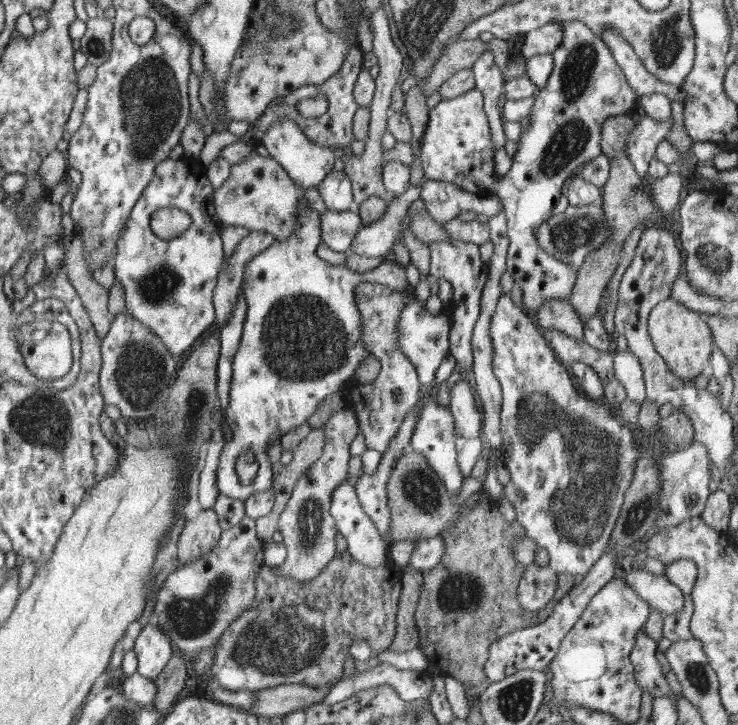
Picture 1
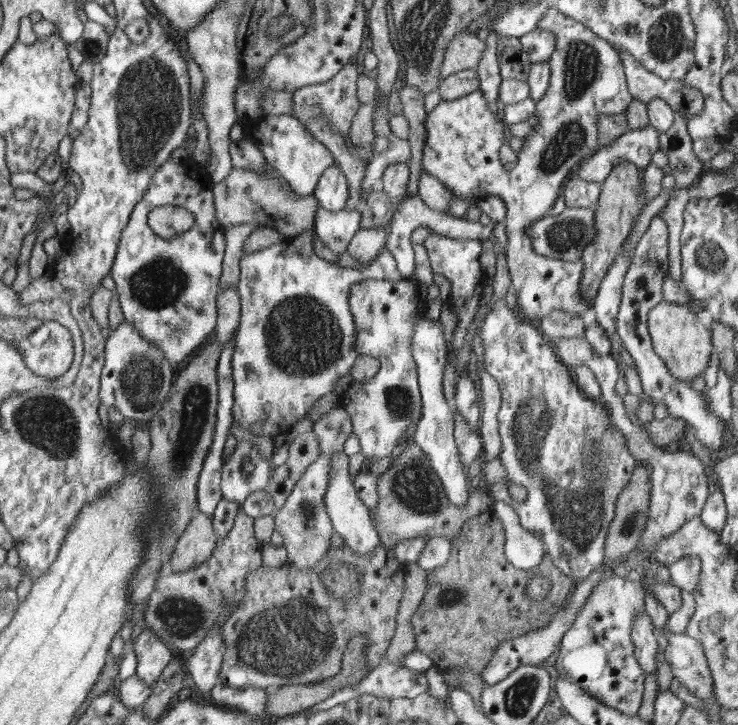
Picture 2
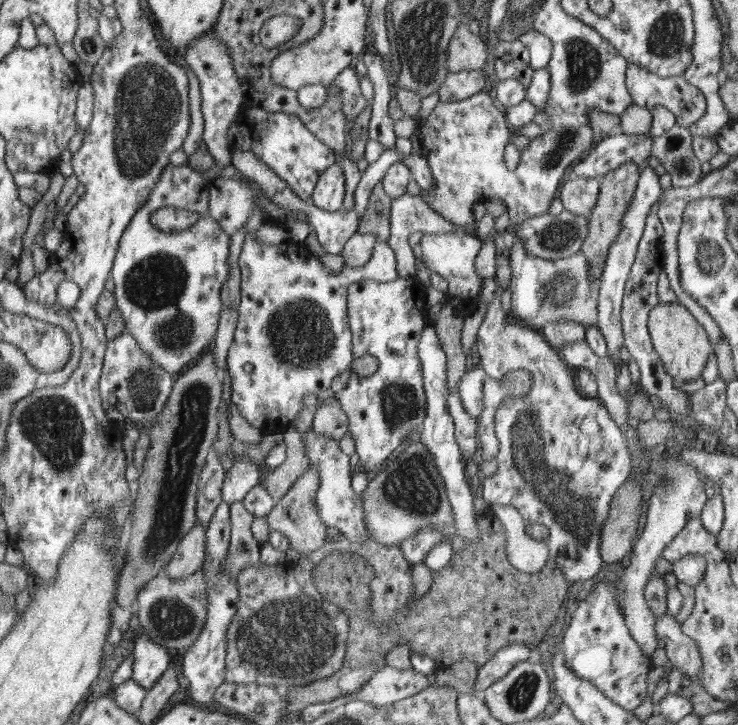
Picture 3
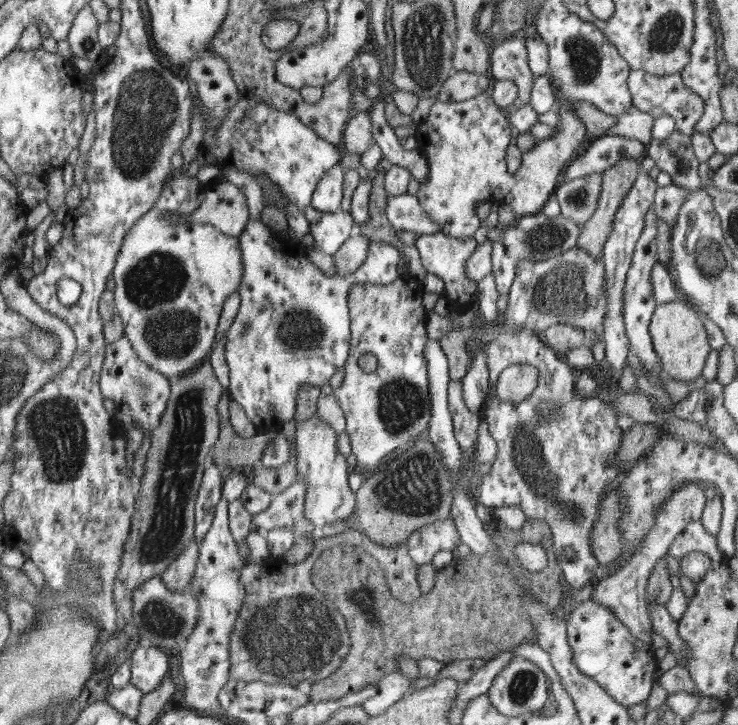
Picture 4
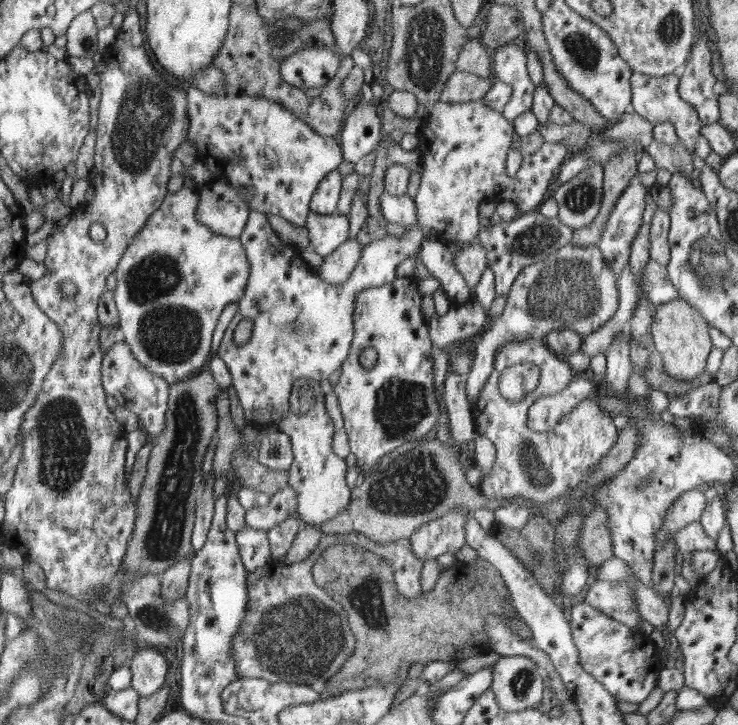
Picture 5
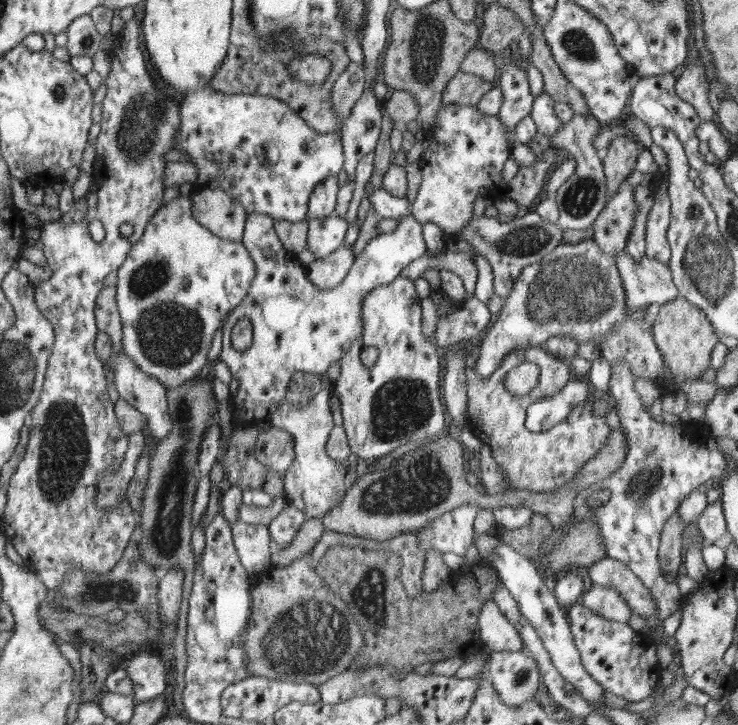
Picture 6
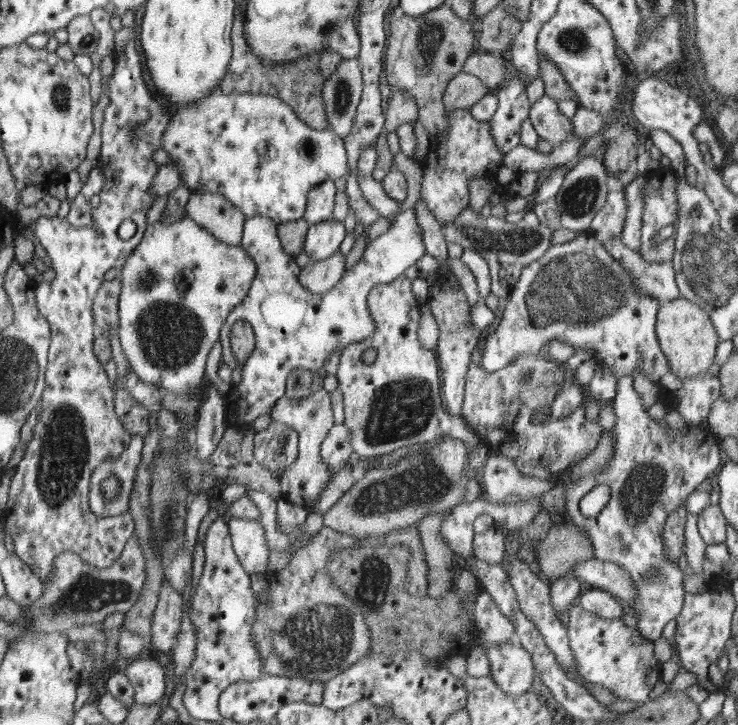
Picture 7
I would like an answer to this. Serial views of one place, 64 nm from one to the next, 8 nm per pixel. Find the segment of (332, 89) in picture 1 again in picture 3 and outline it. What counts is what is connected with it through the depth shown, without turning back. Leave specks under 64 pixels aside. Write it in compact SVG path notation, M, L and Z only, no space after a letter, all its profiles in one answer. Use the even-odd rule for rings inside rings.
M350 66L329 85L308 85L299 88L297 97L300 106L307 108L307 110L320 108L327 102L329 95L332 95L331 86L337 86L341 92L341 111L344 113L348 125L354 122L366 105L372 105L363 97L363 94L360 94L356 72Z

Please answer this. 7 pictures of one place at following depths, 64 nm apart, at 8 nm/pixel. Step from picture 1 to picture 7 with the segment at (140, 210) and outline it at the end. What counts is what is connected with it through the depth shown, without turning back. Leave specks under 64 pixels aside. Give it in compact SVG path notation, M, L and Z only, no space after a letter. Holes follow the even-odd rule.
M187 215L184 216L182 220L178 220L178 222L172 222L172 224L166 224L166 222L162 222L162 220L156 220L154 224L148 225L142 243L138 244L138 247L131 252L131 257L118 273L121 284L121 291L119 294L120 329L118 329L118 340L120 340L121 351L125 361L130 364L131 369L140 376L142 380L152 381L162 390L178 394L194 393L196 390L199 391L202 378L204 378L206 356L208 356L210 348L213 348L215 343L219 340L219 333L223 329L223 324L226 322L227 316L231 314L231 310L238 307L246 298L257 271L246 249L242 248L240 245L231 246L224 244L223 241L219 241L214 234L207 232L202 225L198 225L194 220L188 218Z

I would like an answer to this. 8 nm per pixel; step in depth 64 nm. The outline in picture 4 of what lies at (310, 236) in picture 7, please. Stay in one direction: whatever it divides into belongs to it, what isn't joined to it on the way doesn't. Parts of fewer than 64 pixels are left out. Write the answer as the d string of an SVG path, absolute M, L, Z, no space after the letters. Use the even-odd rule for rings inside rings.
M309 206L305 214L311 229L309 233L314 237L314 246L325 254L336 255L356 232L354 218L350 212L319 212Z

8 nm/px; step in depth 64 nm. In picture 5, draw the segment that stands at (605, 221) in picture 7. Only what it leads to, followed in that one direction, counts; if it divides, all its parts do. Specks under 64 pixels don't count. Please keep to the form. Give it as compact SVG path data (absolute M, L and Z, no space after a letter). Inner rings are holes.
M640 177L632 179L608 216L603 239L597 248L608 258L608 264L612 265L612 269L616 269L616 277L622 275L624 268L630 264L631 245L639 235L642 216L646 209L646 193L649 192L650 189L642 184Z

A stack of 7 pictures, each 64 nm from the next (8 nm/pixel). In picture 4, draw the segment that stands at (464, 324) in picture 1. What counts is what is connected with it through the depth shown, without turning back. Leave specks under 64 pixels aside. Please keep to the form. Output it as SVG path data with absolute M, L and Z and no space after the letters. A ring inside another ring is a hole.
M442 233L420 235L415 243L422 259L422 265L430 274L434 274L444 282L444 296L452 308L469 306L475 302L478 284L466 276L466 261L476 250L474 238L448 238Z

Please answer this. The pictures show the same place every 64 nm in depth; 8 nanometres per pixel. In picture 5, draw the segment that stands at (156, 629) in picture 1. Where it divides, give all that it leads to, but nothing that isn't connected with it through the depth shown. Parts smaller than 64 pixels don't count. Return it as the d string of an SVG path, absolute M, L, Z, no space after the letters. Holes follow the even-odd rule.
M154 647L136 651L130 660L131 688L139 697L152 696L162 689L164 676L168 672L166 658Z

